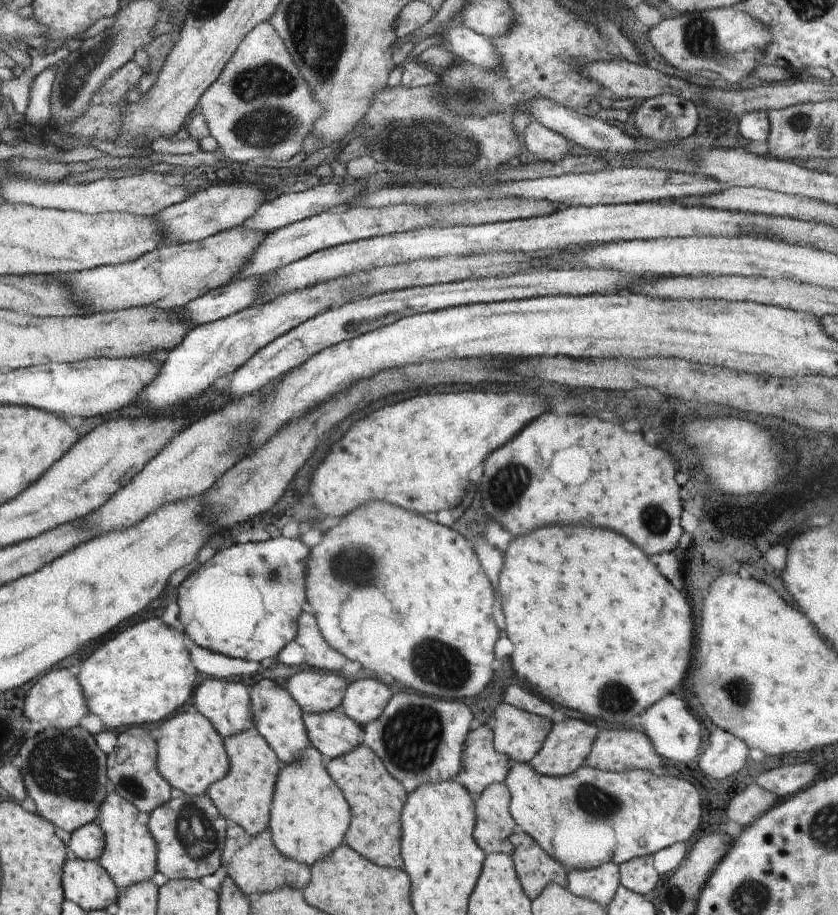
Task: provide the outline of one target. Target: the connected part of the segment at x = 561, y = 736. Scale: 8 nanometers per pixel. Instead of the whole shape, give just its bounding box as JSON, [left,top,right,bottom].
[529,717,600,777]

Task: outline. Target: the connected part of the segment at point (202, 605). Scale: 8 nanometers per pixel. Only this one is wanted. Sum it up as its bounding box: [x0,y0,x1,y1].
[174,533,310,664]

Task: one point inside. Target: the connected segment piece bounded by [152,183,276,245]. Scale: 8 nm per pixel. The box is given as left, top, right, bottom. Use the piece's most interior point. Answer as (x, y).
(207, 212)

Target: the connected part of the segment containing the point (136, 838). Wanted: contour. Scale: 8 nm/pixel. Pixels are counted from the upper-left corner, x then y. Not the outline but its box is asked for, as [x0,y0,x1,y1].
[98,790,156,890]

